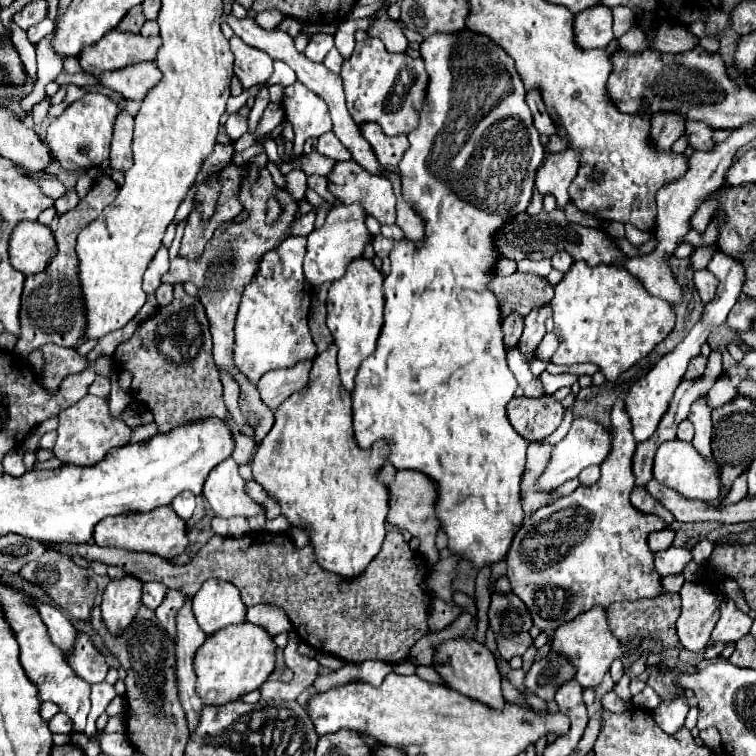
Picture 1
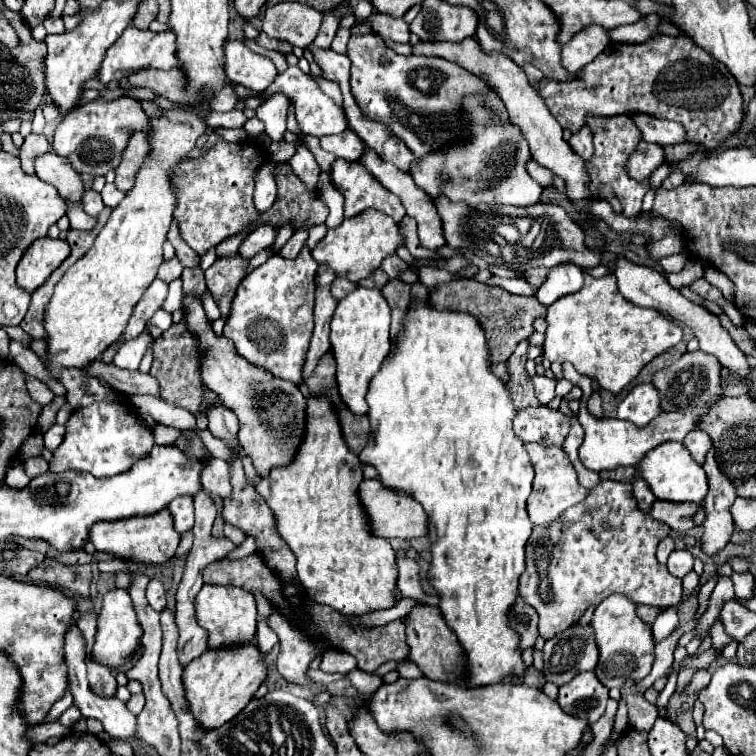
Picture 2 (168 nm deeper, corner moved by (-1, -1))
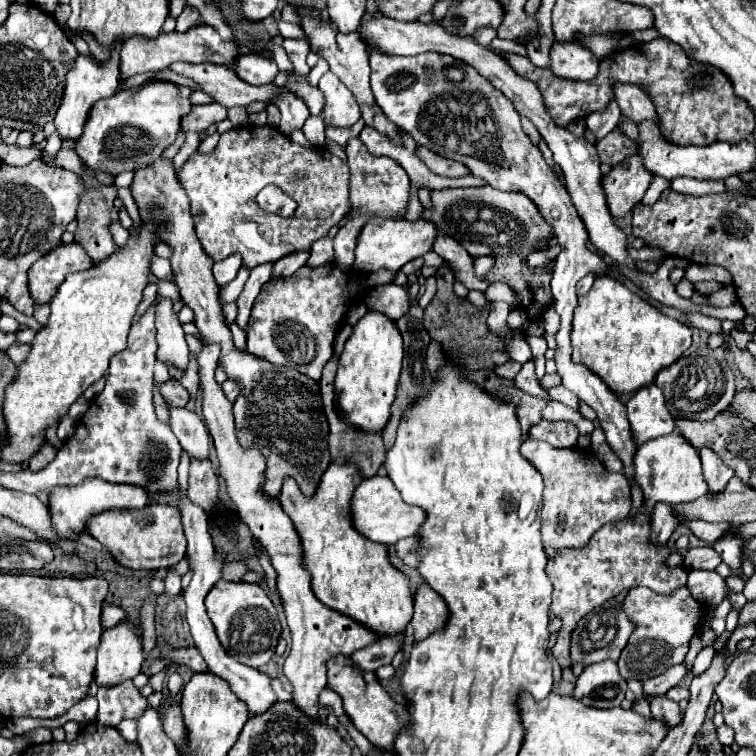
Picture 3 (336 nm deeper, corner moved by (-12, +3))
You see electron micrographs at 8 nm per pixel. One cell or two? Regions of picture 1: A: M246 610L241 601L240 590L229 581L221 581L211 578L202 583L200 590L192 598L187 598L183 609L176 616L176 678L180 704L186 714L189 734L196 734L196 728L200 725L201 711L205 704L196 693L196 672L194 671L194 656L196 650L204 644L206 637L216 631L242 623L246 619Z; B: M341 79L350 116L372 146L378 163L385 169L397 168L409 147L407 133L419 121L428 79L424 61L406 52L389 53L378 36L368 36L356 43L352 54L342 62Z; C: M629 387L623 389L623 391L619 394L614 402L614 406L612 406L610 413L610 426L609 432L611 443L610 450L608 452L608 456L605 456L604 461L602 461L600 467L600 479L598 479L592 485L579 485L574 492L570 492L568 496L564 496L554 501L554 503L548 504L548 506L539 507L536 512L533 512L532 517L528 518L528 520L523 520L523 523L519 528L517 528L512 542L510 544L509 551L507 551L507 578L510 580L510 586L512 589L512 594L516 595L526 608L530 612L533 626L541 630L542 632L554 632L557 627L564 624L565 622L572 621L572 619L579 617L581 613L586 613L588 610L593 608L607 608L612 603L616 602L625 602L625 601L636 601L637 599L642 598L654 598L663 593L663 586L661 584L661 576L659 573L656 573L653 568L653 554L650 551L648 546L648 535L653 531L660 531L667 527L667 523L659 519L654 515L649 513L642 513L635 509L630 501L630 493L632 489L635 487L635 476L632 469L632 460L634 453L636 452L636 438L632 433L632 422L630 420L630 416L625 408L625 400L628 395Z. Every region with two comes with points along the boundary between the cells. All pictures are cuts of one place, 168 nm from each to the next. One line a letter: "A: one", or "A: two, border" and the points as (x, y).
A: two, border (191, 598), (192, 615), (206, 636)
B: two, border (359, 126), (364, 122), (371, 121), (375, 122), (385, 134), (402, 133), (406, 135)
C: one

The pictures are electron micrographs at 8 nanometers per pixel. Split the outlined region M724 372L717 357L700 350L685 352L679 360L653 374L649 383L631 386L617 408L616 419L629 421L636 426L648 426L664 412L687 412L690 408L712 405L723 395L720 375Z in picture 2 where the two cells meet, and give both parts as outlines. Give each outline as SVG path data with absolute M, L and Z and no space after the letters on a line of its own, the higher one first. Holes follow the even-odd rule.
M700 350L685 352L679 360L653 374L651 384L659 394L662 413L687 412L690 408L712 405L723 395L720 375L724 372L717 357Z
M650 383L631 386L617 408L616 419L629 421L636 426L648 426L654 418L662 414L657 389Z

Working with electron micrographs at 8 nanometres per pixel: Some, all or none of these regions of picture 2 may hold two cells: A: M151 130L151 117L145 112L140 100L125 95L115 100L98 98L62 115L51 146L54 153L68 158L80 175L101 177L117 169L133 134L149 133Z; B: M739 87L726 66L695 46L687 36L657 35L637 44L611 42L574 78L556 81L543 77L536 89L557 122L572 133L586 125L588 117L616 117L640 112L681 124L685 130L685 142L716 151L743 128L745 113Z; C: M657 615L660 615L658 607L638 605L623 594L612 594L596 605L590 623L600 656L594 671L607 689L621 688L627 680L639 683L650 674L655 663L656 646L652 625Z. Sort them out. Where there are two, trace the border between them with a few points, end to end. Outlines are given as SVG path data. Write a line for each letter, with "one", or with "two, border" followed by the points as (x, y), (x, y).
A: one
B: one
C: two, border (638, 605), (636, 609), (637, 614), (643, 621), (651, 625)

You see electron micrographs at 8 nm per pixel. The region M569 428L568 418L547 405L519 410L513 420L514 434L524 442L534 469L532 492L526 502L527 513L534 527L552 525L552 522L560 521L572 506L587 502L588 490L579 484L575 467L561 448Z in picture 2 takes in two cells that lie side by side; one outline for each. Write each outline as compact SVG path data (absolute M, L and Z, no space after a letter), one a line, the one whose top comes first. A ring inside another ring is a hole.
M547 405L519 410L513 420L514 434L524 445L562 446L569 428L568 418L557 409L549 409Z
M527 443L525 449L534 469L532 492L526 502L527 513L534 527L552 525L552 522L560 521L572 506L587 502L588 490L579 484L577 471L561 446Z

